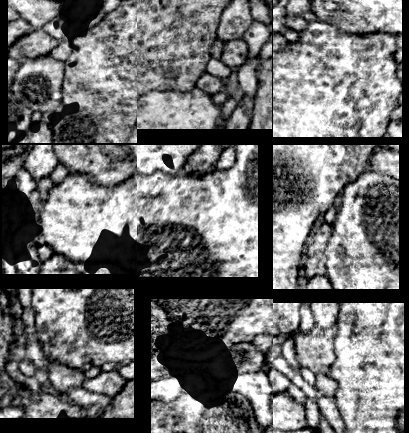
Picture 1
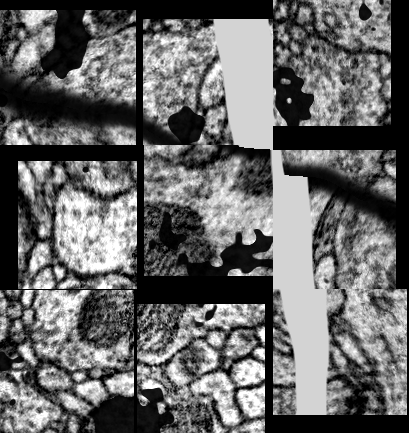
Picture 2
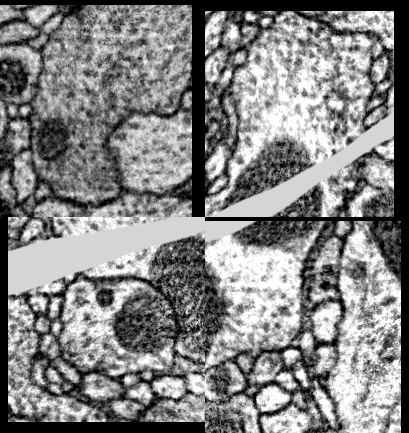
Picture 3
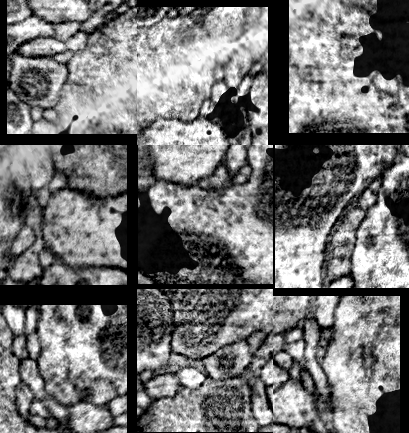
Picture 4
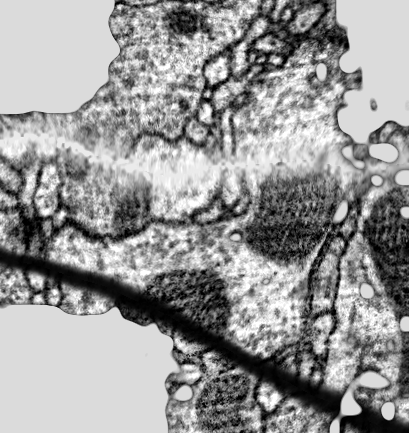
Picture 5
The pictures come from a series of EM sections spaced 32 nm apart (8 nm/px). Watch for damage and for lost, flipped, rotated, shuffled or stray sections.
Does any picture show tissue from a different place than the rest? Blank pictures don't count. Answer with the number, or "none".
none

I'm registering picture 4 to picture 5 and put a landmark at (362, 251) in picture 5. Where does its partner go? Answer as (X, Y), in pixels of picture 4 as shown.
(383, 220)

